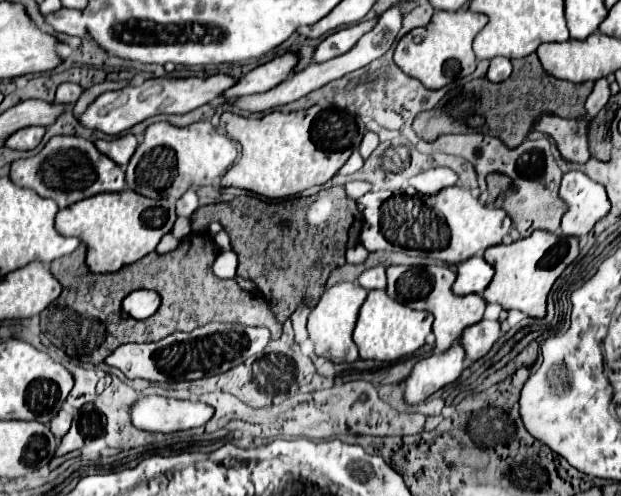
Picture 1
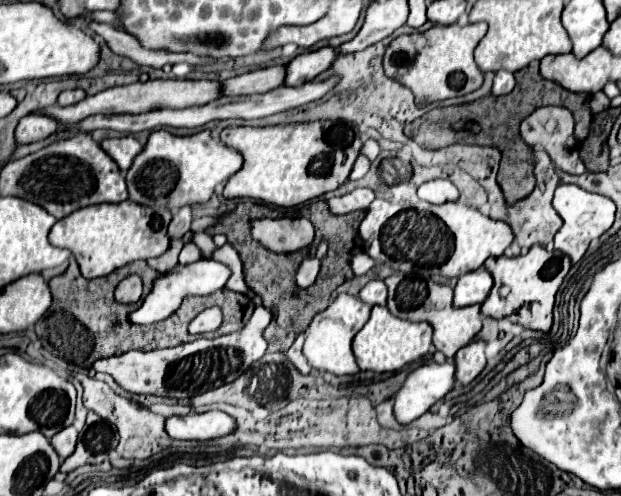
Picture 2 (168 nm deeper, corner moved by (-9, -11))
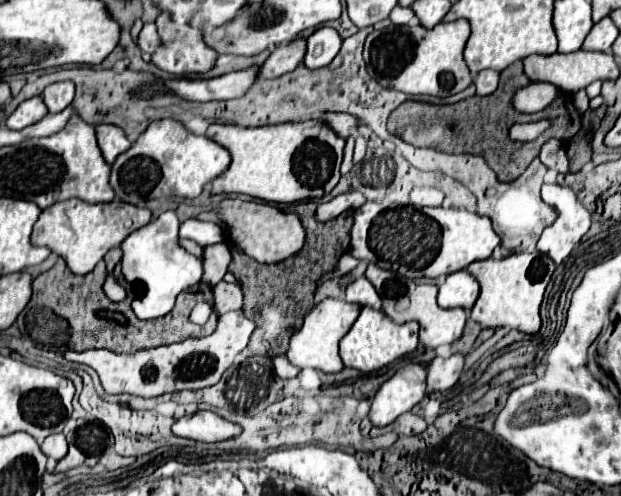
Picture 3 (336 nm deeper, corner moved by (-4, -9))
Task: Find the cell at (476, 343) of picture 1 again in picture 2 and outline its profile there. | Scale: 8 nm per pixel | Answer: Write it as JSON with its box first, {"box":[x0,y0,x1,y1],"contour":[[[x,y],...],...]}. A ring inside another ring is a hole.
{"box":[456,340,486,384],"contour":[[[472,340],[468,346],[458,350],[456,354],[456,380],[462,384],[470,384],[484,368],[486,368],[486,342]]]}

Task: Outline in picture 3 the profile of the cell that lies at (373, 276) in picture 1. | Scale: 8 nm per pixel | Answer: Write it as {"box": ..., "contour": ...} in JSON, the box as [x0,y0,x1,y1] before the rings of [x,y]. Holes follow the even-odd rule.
{"box":[345,278,381,310],"contour":[[[357,278],[345,288],[345,300],[361,306],[369,306],[373,310],[381,310],[381,298],[373,284],[367,278]]]}

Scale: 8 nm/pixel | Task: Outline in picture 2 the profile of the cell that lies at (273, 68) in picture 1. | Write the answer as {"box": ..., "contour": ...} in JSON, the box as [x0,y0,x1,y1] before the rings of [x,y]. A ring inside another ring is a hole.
{"box":[286,48,336,86],"contour":[[[320,48],[316,52],[306,52],[296,56],[288,66],[286,66],[286,86],[300,86],[304,82],[314,80],[318,74],[322,74],[332,60],[336,58],[334,48]]]}

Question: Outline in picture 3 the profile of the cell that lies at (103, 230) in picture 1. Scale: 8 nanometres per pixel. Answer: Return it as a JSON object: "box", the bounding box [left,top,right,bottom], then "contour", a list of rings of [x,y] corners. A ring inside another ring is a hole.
{"box":[31,198,151,276],"contour":[[[71,198],[67,202],[57,202],[55,206],[41,210],[41,214],[33,226],[31,244],[49,248],[53,254],[57,254],[65,260],[67,268],[73,274],[83,276],[83,274],[91,272],[97,266],[97,262],[101,262],[103,256],[113,246],[119,246],[119,242],[127,234],[145,226],[149,220],[151,220],[151,212],[147,208],[137,208],[137,206],[125,204],[121,200],[113,200],[113,202],[105,202],[105,204],[89,204],[89,202]]]}

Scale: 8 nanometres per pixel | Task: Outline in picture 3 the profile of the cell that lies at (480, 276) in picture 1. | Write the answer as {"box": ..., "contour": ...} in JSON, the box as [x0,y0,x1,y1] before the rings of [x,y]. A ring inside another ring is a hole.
{"box":[437,270,479,312],"contour":[[[461,270],[445,276],[445,280],[439,284],[437,302],[441,308],[463,308],[469,312],[477,296],[479,284],[471,274],[467,274],[467,270]]]}

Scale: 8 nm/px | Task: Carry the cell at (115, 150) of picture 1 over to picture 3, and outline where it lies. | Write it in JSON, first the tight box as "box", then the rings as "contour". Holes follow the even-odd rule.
{"box":[97,124,131,164],"contour":[[[97,124],[97,140],[99,140],[99,148],[103,152],[105,162],[109,164],[131,146],[125,132],[113,124]]]}

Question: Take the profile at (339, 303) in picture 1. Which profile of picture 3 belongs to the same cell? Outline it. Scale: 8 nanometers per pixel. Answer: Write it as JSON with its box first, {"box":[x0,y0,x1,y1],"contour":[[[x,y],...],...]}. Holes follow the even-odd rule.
{"box":[287,298,361,372],"contour":[[[325,298],[313,306],[313,310],[305,316],[299,332],[291,336],[291,344],[287,350],[287,358],[297,368],[315,368],[321,372],[339,372],[343,362],[339,358],[339,340],[349,332],[353,322],[361,312],[359,304],[349,304],[337,298]]]}

